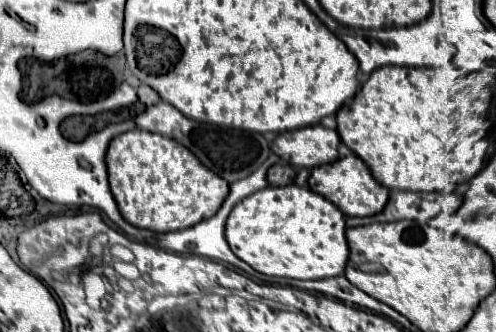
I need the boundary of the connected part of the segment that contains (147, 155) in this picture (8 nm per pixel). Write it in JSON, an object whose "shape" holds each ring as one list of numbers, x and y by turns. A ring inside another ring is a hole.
{"shape":[[143,129,117,135,107,151,109,187,123,219,135,227,169,233,193,227,219,211,229,183,207,171,199,159,181,143]]}

